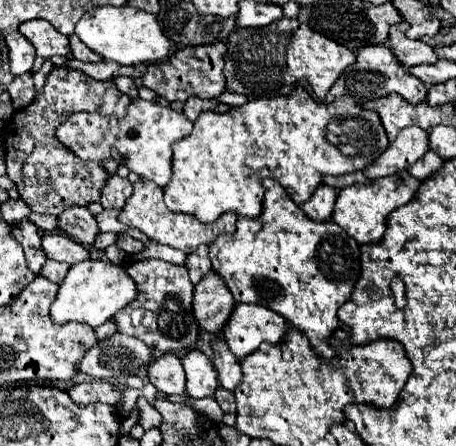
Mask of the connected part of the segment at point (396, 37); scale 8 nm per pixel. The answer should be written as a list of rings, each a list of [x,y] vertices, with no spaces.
[[[399,22],[399,24],[391,26],[389,40],[387,40],[387,46],[391,48],[391,52],[395,54],[395,58],[401,66],[411,68],[411,66],[419,66],[419,64],[437,62],[437,56],[429,44],[425,44],[421,40],[407,40],[405,32],[407,32],[407,22]]]

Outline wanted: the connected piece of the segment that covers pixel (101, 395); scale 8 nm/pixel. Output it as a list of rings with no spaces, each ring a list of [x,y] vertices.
[[[85,380],[81,384],[73,384],[73,386],[67,386],[65,392],[71,396],[71,400],[77,404],[77,406],[87,406],[91,402],[103,402],[103,404],[117,404],[117,400],[121,398],[119,392],[115,392],[111,388],[109,382],[103,382],[103,380]]]

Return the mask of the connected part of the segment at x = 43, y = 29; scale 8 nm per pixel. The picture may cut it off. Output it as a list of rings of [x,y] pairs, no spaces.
[[[29,20],[19,26],[19,32],[35,46],[37,56],[51,58],[51,56],[69,56],[69,38],[57,32],[47,20]]]

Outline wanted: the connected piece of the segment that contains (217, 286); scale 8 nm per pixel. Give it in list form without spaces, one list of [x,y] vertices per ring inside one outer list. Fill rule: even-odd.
[[[205,274],[201,282],[195,286],[193,294],[193,314],[199,322],[201,330],[217,334],[223,328],[223,322],[227,322],[227,314],[231,312],[231,306],[235,306],[235,300],[231,298],[231,292],[215,274]]]

